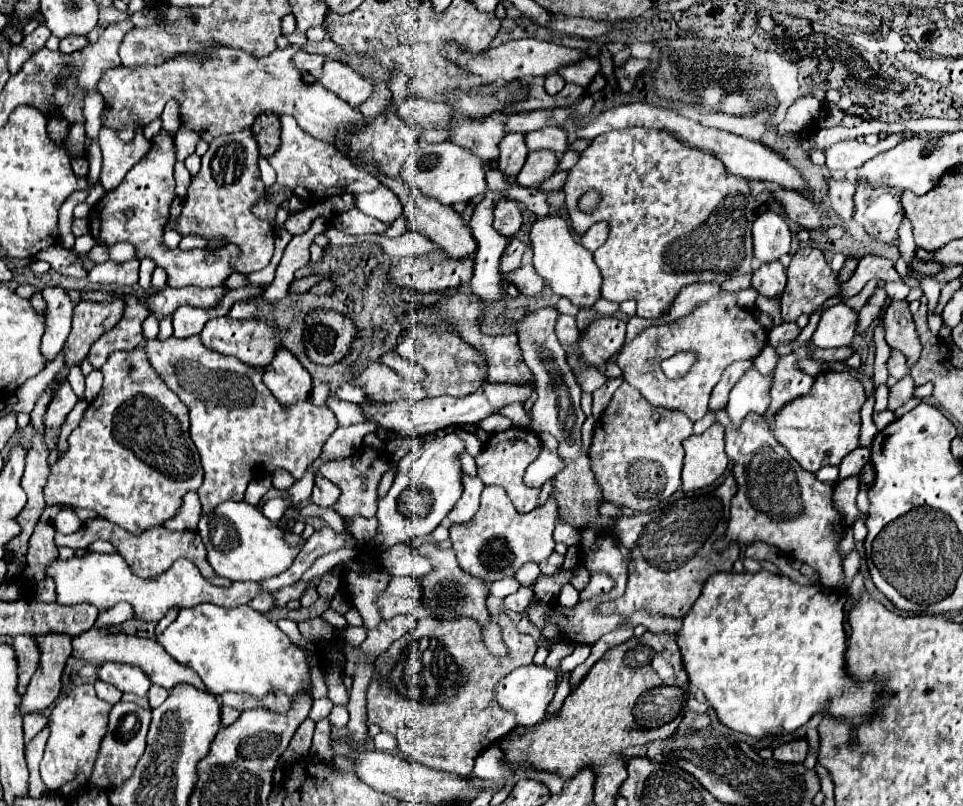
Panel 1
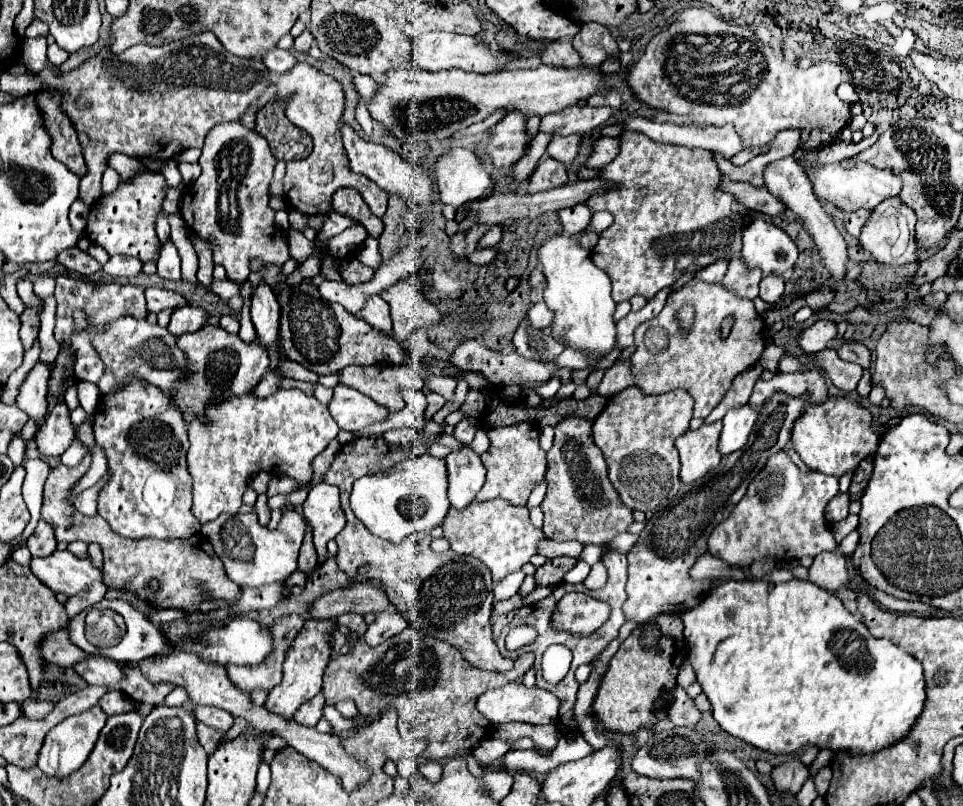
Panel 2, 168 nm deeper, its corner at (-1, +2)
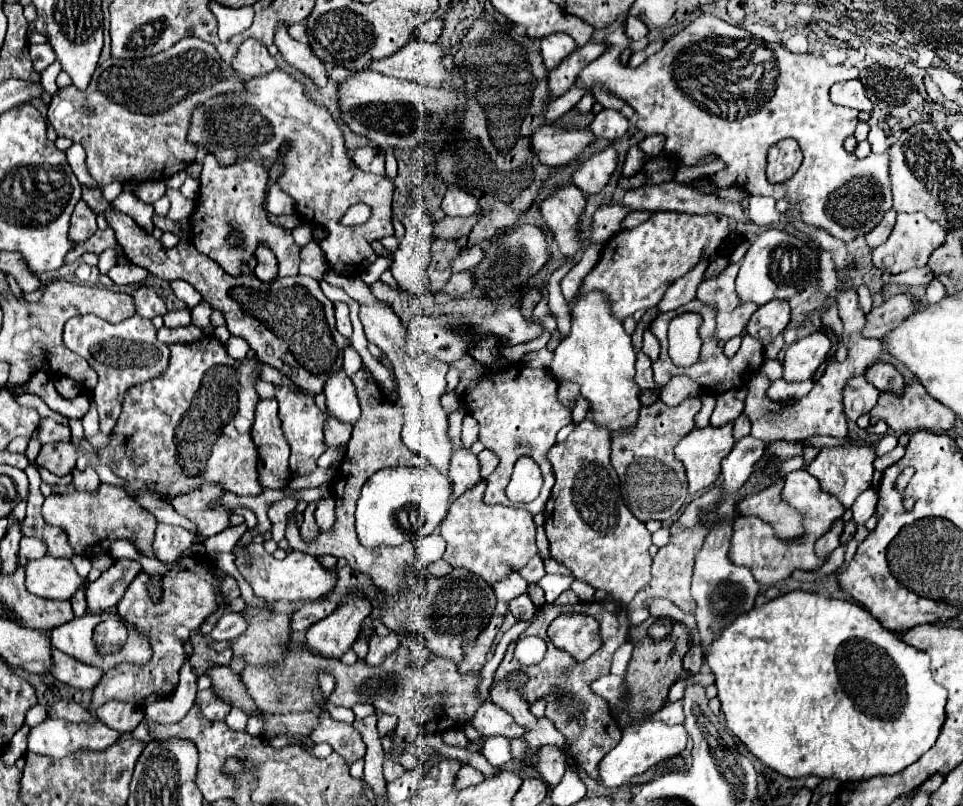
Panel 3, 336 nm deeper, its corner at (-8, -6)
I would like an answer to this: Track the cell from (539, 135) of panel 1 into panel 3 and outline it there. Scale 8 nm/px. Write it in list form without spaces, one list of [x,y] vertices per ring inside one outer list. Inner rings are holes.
[[[607,146],[579,164],[579,168],[573,172],[573,182],[585,194],[595,194],[607,184],[615,166],[617,166],[617,152],[613,146]]]

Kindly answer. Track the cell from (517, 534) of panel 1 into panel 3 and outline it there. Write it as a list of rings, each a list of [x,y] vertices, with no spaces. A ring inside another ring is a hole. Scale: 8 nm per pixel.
[[[481,480],[475,488],[457,498],[443,520],[439,534],[447,542],[445,560],[451,566],[465,566],[471,572],[483,576],[489,584],[501,582],[511,572],[521,572],[523,566],[537,554],[535,546],[535,522],[533,514],[523,508],[511,506],[487,506],[483,504],[486,481]],[[487,558],[487,562],[483,562]]]

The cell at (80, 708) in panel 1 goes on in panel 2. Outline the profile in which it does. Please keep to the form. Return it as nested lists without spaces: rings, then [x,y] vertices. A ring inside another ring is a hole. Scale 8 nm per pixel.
[[[92,706],[90,710],[78,716],[68,716],[60,724],[56,724],[44,738],[44,744],[38,754],[38,768],[48,776],[68,776],[70,772],[78,770],[84,764],[84,760],[88,758],[88,754],[92,752],[106,720],[108,716],[104,714],[104,710],[100,706]]]

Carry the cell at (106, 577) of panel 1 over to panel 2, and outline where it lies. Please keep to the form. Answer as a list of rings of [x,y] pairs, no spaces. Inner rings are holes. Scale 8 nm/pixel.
[[[56,550],[46,558],[32,558],[30,570],[50,590],[66,596],[74,596],[76,592],[88,588],[92,580],[104,580],[102,570],[96,570],[90,558],[74,558],[68,550]]]

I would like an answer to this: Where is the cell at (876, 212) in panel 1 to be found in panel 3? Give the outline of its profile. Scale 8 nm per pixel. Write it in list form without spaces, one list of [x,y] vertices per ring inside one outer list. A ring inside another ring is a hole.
[[[897,214],[897,222],[895,228],[891,232],[891,236],[887,238],[887,242],[883,242],[881,246],[877,246],[873,250],[873,264],[881,270],[887,270],[887,262],[889,262],[889,272],[897,274],[897,272],[907,272],[911,268],[923,268],[929,260],[929,254],[945,240],[945,230],[937,224],[927,220],[927,216],[923,214]]]

